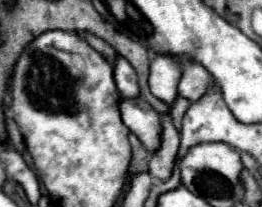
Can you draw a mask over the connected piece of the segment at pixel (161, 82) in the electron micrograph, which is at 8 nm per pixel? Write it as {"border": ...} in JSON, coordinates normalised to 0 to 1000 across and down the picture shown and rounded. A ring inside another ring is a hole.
{"border":[[[584,261],[576,367],[569,367],[576,444],[622,493],[660,502],[676,473],[676,406],[691,386],[691,357],[698,357],[698,329],[683,319],[676,280]]]}

